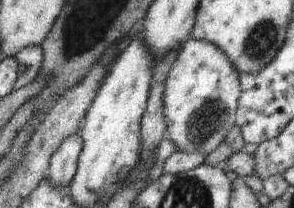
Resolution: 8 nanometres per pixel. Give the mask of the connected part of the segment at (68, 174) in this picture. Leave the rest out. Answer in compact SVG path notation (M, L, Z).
M80 130L66 138L51 156L47 178L51 185L69 185L74 178L83 143L79 134Z

